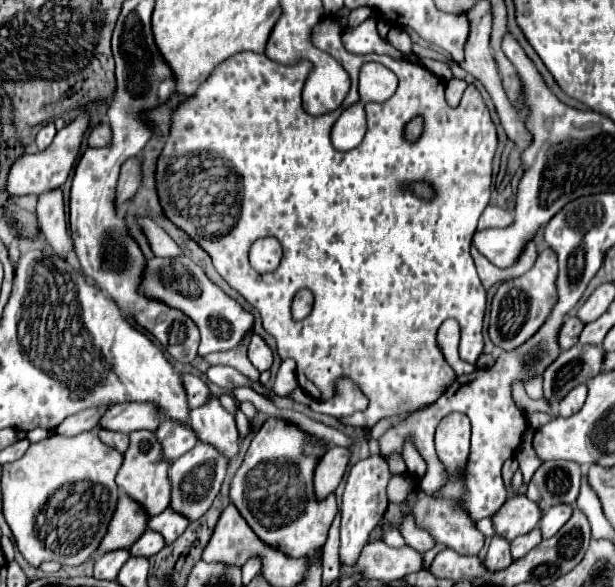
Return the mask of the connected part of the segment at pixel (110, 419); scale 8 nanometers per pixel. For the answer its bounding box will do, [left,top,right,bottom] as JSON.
[101,403,161,433]

